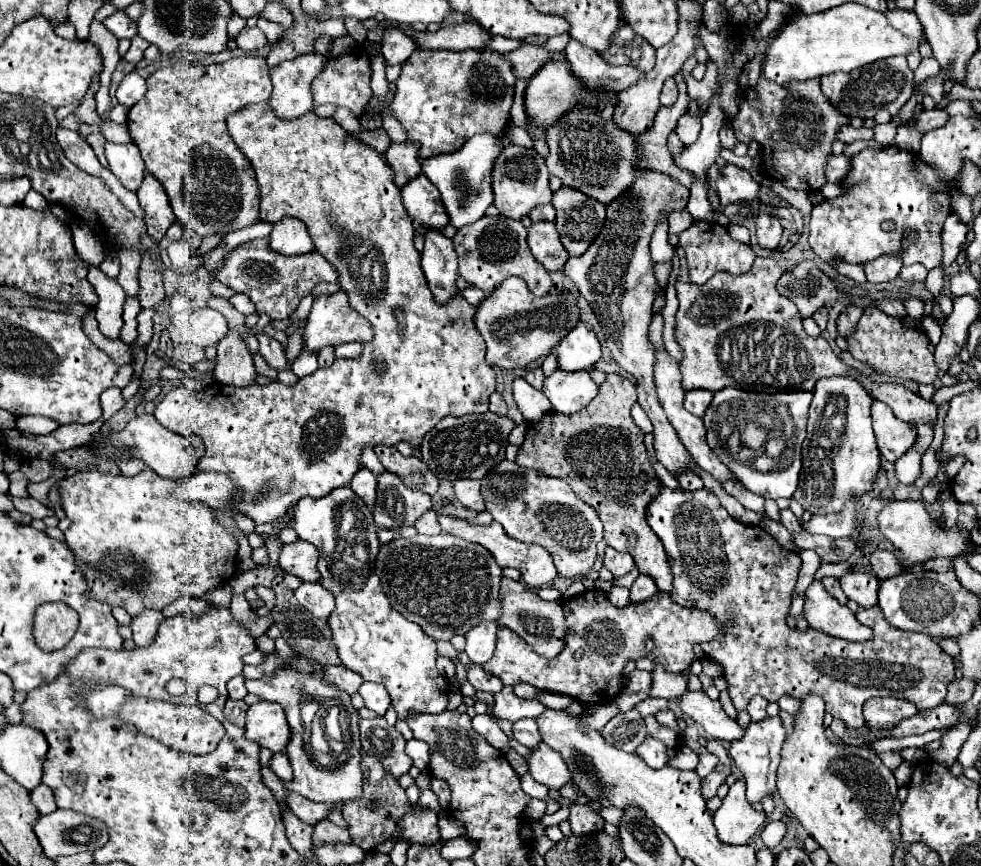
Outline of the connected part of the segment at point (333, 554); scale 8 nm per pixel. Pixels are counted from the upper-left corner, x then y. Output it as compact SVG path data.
M341 486L337 490L331 490L323 498L301 498L293 508L293 528L301 540L307 540L319 548L321 558L317 568L321 572L321 584L333 592L337 602L335 610L329 616L329 628L333 630L333 642L339 650L343 666L359 672L369 682L383 684L401 720L405 720L409 712L427 712L427 714L443 712L447 708L449 682L441 678L441 674L435 668L437 660L435 640L429 638L417 624L401 616L401 612L391 608L387 596L379 586L379 578L373 572L375 556L379 552L379 540L369 506L365 506L365 502L361 502L361 498L357 498L349 486Z

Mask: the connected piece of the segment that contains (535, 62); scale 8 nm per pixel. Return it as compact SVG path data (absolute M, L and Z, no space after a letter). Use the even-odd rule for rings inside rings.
M525 44L505 56L507 56L507 60L513 62L515 76L526 79L537 74L537 70L541 70L541 66L545 66L549 62L563 62L565 60L565 52L549 52L545 48L531 46L531 44Z

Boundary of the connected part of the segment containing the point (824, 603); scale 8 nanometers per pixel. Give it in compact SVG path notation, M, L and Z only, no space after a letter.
M813 582L805 594L807 594L807 600L805 600L803 614L809 622L809 628L821 630L837 638L853 640L853 642L865 642L873 638L873 630L857 622L855 614L845 604L839 604L823 588L821 582Z

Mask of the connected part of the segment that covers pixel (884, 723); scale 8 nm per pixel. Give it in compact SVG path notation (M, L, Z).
M871 698L863 706L865 722L871 734L889 734L889 730L901 720L915 716L917 708L913 702L897 700L897 698Z

